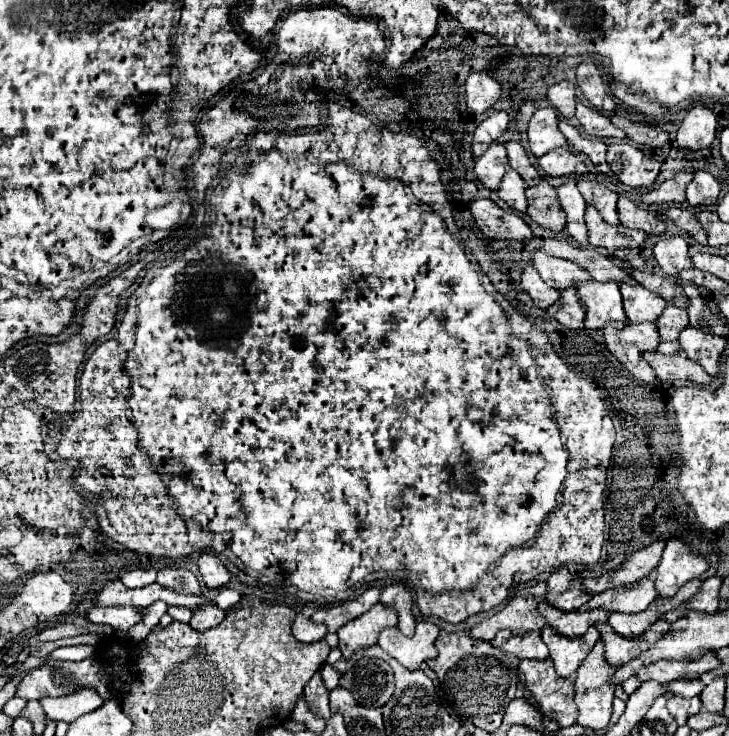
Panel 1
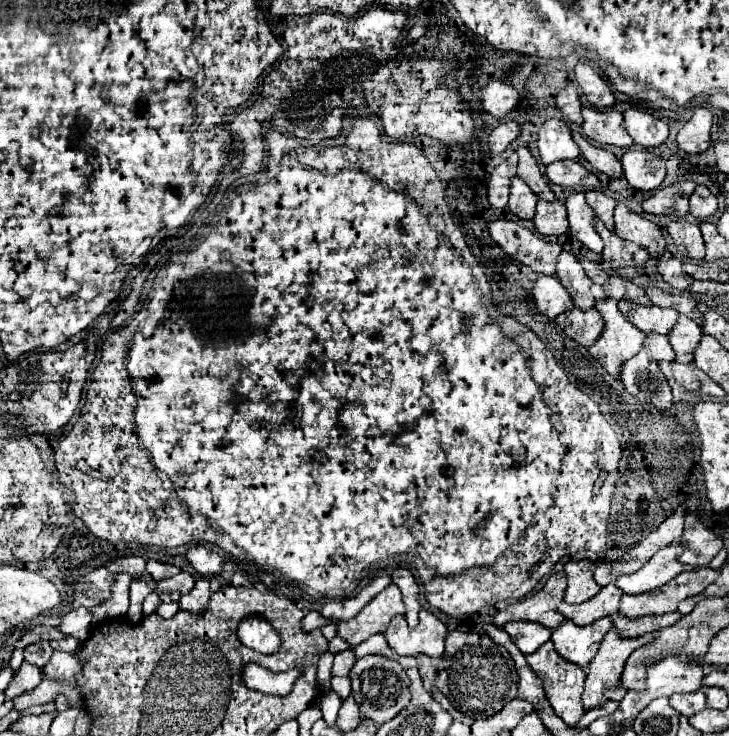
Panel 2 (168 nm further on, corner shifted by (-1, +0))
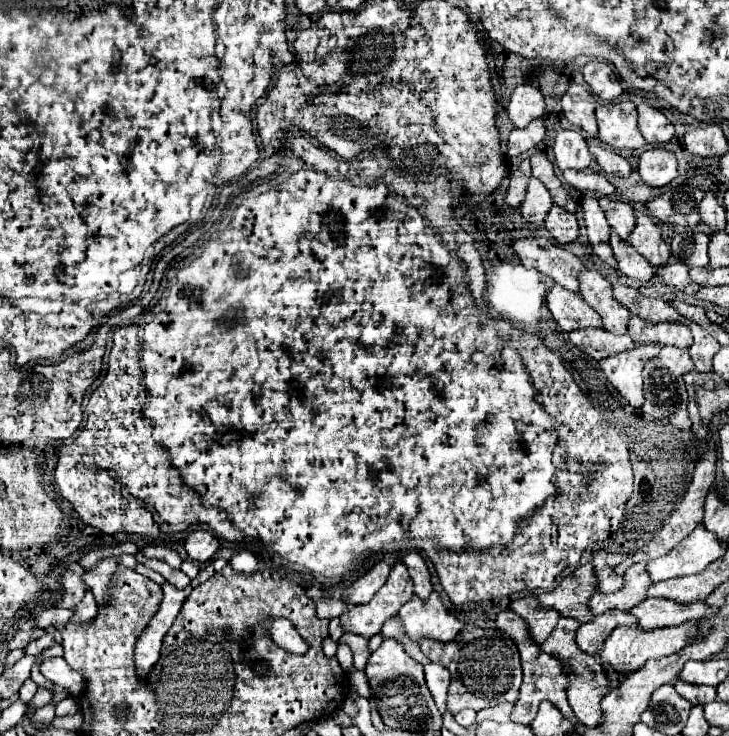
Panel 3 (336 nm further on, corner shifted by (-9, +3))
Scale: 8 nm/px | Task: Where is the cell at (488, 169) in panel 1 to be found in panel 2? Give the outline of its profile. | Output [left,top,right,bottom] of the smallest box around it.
[489,154,517,210]

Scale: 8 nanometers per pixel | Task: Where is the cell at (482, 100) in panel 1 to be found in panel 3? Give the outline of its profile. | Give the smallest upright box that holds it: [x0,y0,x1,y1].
[507,85,545,127]

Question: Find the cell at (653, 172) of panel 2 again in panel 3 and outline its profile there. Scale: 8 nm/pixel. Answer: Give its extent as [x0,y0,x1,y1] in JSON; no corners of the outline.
[637,147,677,187]

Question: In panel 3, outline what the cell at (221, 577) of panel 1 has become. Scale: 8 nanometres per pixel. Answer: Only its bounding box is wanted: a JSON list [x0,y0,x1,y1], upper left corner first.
[185,531,219,563]

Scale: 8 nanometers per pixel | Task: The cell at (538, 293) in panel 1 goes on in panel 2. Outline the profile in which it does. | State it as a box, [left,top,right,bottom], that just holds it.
[533,274,573,320]

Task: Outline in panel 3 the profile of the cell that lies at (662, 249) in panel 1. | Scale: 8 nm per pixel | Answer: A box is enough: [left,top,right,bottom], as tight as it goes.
[657,263,695,293]

